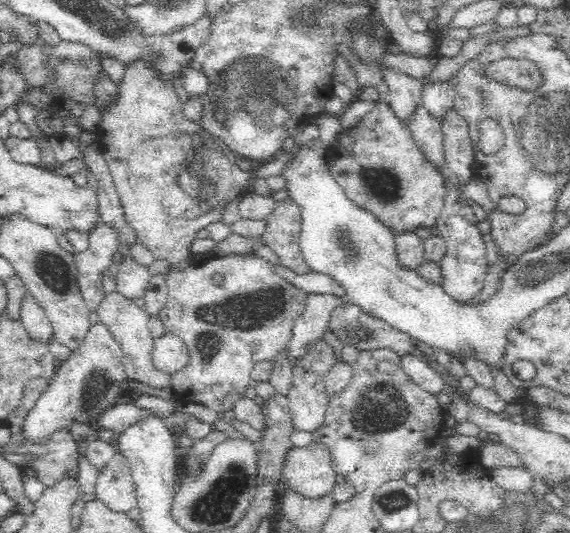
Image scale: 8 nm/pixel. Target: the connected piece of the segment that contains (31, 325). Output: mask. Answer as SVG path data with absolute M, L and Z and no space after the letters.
M28 292L23 297L20 309L20 324L31 339L49 346L54 339L53 324L49 321L43 308L34 300Z

